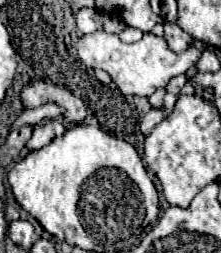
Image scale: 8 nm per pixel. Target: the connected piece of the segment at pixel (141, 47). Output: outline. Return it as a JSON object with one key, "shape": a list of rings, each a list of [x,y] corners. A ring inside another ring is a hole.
{"shape":[[[95,32],[95,34],[87,34],[83,38],[77,40],[77,52],[79,58],[93,70],[101,68],[105,70],[111,80],[117,84],[117,88],[123,94],[131,94],[131,96],[149,96],[155,92],[155,88],[167,86],[167,82],[173,76],[185,74],[191,66],[195,66],[201,58],[201,50],[189,46],[185,52],[177,54],[167,46],[165,38],[159,38],[151,32],[143,34],[143,38],[139,42],[133,44],[123,44],[119,40],[117,34],[107,34],[107,32]]]}

